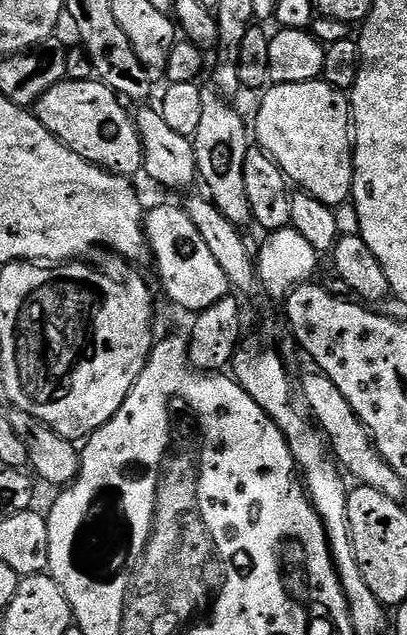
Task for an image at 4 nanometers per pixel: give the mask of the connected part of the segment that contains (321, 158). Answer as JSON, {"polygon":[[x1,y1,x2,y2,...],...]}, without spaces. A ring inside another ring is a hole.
{"polygon":[[278,82,269,85,263,91,264,99,256,110,256,126,254,122,254,138,259,149,269,154,280,165,284,177,293,187,303,193,314,196,322,204,340,208,352,196,355,164,352,163,352,147,354,145,354,127,352,125,352,108,350,98,345,91,335,90,328,82]]}

